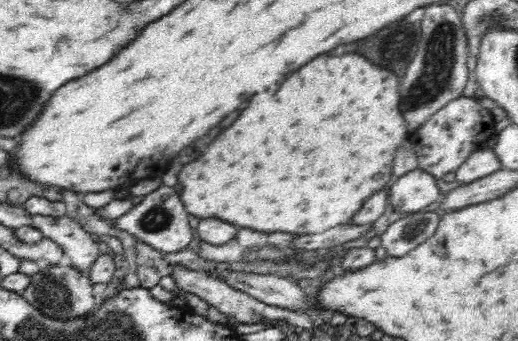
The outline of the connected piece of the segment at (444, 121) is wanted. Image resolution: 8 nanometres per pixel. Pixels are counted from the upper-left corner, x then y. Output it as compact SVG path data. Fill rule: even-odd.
M463 95L453 99L410 134L418 169L435 179L457 171L471 153L484 148L487 140L495 134L494 124L490 111L483 108L475 97Z

